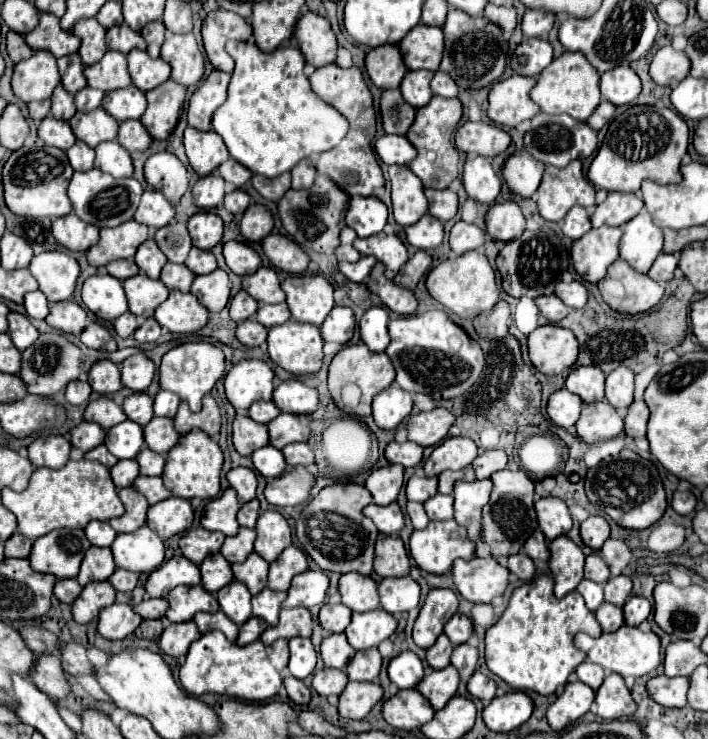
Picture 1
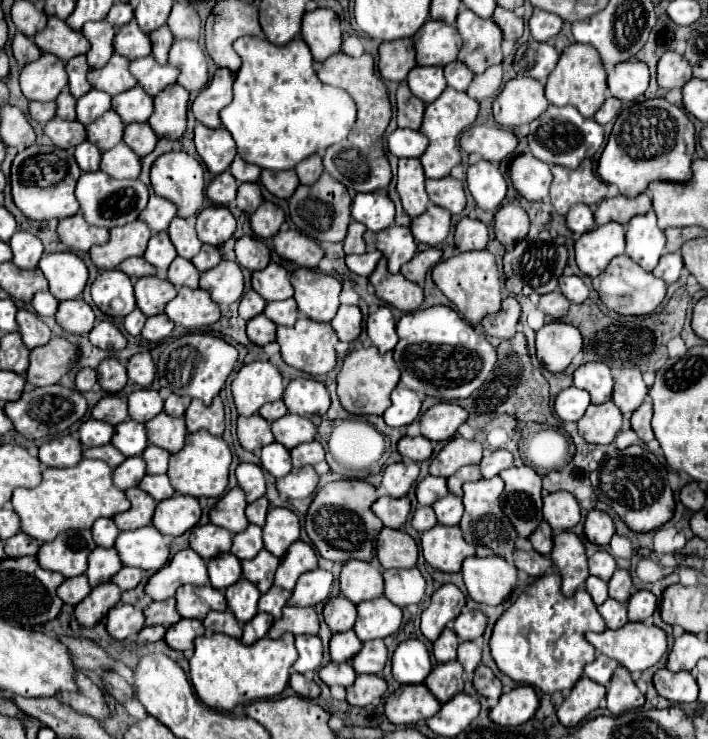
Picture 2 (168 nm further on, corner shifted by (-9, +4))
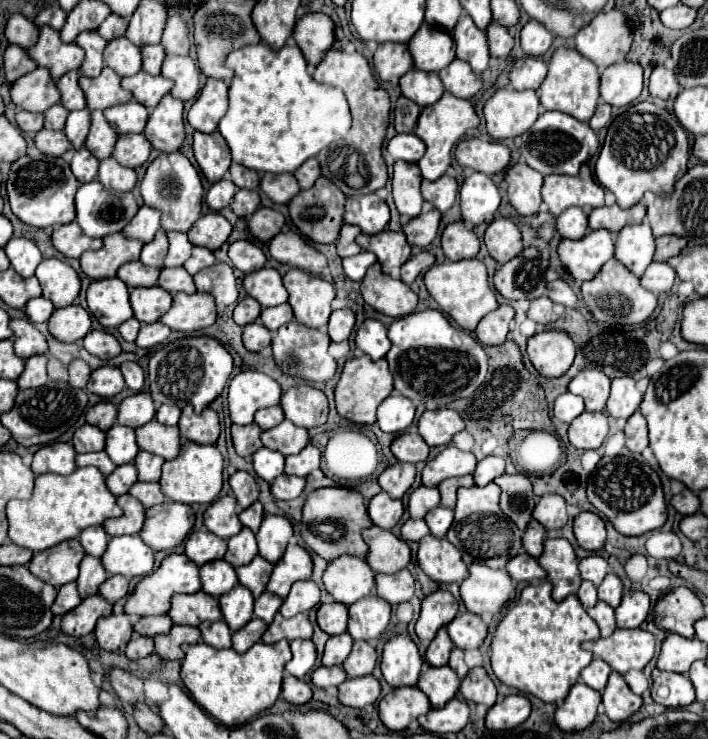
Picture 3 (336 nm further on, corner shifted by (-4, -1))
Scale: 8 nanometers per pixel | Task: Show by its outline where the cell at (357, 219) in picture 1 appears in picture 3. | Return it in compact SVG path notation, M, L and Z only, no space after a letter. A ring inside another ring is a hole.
M375 193L348 196L345 202L345 223L361 227L363 233L381 233L389 223L389 207Z

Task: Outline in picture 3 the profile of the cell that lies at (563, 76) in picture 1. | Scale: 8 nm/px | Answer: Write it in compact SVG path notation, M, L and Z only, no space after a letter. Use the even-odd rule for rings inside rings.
M559 47L549 61L549 73L537 93L545 109L565 111L575 119L589 121L599 103L599 69L593 63L589 63L589 59L585 59L583 55L577 55L575 49Z

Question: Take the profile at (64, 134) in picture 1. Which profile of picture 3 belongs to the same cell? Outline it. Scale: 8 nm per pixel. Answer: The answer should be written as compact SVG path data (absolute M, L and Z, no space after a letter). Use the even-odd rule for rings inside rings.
M41 129L35 135L35 147L43 155L51 155L51 157L61 157L67 149L71 149L63 131L47 131L47 129Z

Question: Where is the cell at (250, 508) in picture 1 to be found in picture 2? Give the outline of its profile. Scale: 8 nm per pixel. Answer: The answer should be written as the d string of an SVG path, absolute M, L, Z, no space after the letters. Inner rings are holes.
M264 496L264 498L258 498L256 502L248 504L248 508L246 508L248 520L250 520L252 524L256 524L256 526L264 526L266 514L268 514L268 498L266 498L266 496Z

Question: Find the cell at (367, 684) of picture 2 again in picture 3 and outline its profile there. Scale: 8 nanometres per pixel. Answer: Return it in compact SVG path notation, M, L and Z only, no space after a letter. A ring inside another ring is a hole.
M365 675L365 677L357 677L357 679L345 679L345 683L341 683L337 689L339 689L339 701L343 705L359 707L359 709L373 705L381 693L379 681L373 675Z

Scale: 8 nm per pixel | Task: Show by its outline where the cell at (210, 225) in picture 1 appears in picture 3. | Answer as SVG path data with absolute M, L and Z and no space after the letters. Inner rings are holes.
M207 213L207 215L201 215L201 219L197 219L197 223L193 223L193 227L189 229L187 235L193 245L215 251L231 235L231 223L221 213Z

